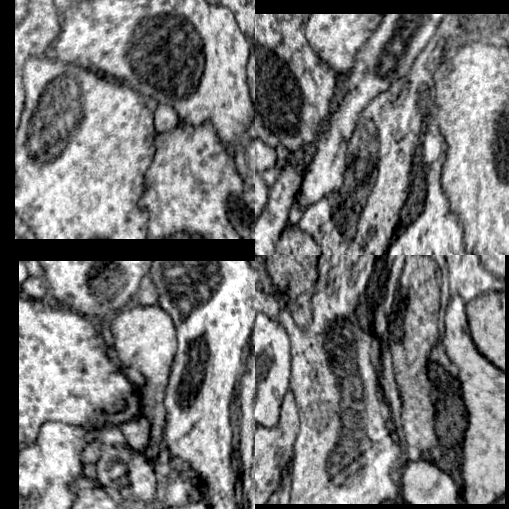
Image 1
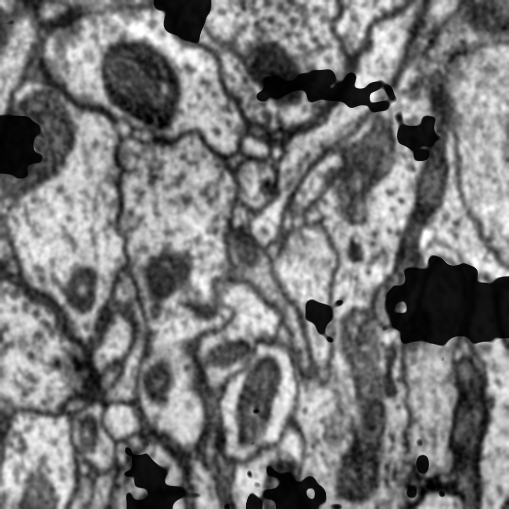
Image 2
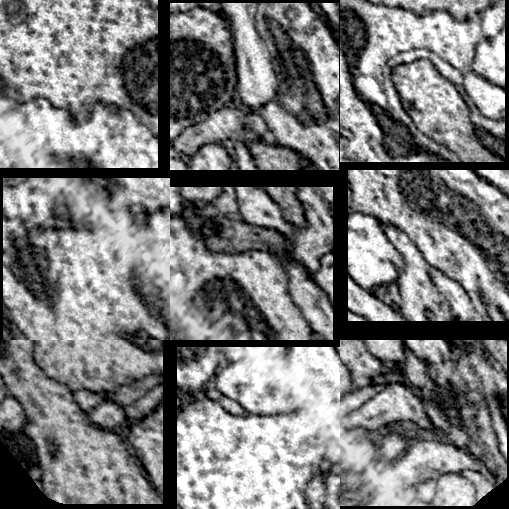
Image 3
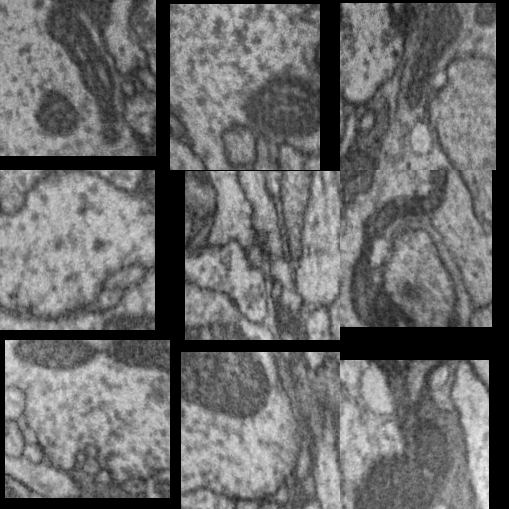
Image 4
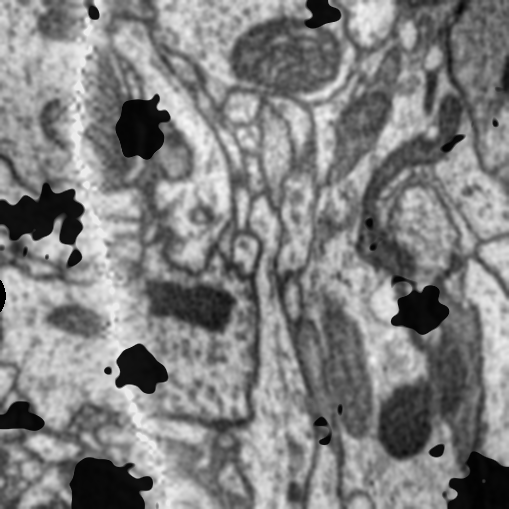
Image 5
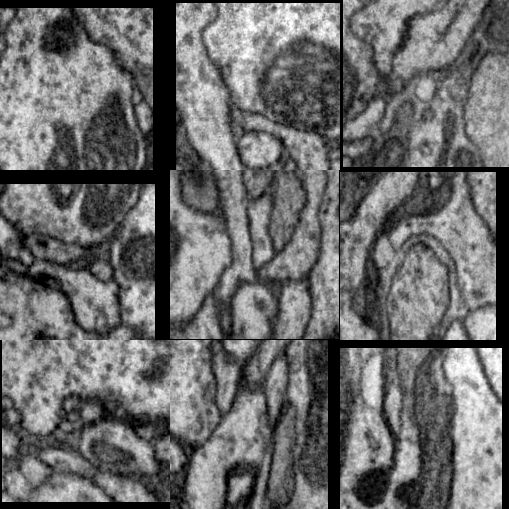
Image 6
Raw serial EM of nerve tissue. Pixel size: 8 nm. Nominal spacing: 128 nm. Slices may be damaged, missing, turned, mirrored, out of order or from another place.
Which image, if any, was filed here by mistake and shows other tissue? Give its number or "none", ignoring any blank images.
none

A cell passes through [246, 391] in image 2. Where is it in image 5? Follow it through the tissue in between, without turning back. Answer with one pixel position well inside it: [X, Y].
[246, 251]

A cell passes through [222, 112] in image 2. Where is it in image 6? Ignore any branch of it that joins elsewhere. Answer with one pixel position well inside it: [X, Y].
[143, 31]

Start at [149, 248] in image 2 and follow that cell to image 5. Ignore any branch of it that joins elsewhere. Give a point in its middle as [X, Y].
[210, 185]

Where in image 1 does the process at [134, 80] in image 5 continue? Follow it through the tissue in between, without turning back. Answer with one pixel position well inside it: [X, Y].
[166, 119]

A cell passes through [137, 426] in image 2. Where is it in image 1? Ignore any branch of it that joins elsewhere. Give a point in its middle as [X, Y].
[138, 433]

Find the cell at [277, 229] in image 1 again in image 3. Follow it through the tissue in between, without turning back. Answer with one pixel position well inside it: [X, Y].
[255, 206]

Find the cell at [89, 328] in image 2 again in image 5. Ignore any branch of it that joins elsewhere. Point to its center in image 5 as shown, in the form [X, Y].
[55, 75]

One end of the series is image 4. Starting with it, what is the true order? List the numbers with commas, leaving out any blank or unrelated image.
4, 5, 6, 3, 1, 2

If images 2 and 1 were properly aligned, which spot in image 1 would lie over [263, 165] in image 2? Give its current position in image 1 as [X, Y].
[258, 181]

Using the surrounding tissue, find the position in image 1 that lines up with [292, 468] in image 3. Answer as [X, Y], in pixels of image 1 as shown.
[104, 420]

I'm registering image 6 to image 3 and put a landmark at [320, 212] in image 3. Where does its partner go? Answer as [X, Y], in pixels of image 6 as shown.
[297, 265]

